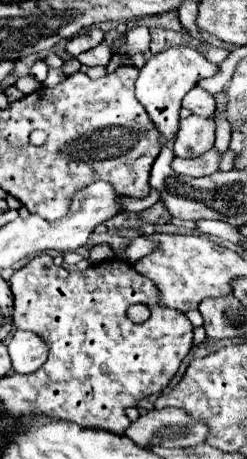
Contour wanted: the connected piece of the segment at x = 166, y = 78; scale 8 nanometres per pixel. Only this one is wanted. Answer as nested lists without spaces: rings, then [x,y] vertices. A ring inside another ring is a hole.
[[[170,47],[162,53],[156,53],[146,65],[140,69],[140,77],[136,81],[136,97],[148,111],[150,119],[156,123],[160,133],[168,139],[168,145],[174,141],[180,119],[180,101],[182,97],[196,85],[196,81],[204,77],[212,77],[218,71],[218,65],[204,59],[192,47]]]

